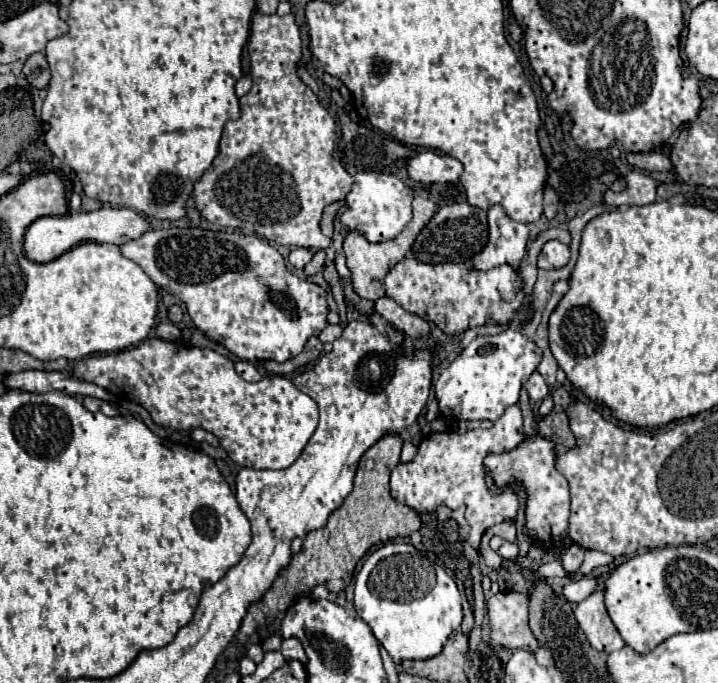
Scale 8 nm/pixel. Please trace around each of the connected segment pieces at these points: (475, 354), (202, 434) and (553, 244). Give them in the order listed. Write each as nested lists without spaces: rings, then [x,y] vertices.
[[[506,329],[498,335],[476,337],[440,375],[434,385],[440,413],[444,417],[468,421],[496,421],[506,407],[516,405],[522,383],[538,369],[542,361],[540,347],[518,329]]]
[[[192,429],[192,431],[190,431],[190,437],[192,437],[196,443],[208,441],[210,445],[218,445],[218,439],[216,439],[210,431],[204,431],[204,429]]]
[[[548,241],[538,255],[538,267],[540,269],[560,269],[568,263],[568,259],[570,259],[568,245],[560,241]]]

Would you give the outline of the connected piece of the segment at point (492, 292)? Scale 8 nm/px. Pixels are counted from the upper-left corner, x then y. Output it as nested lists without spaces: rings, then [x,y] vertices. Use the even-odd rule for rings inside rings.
[[[412,257],[394,265],[386,279],[386,295],[402,309],[434,323],[446,335],[460,335],[480,325],[524,325],[532,319],[532,303],[524,293],[520,271],[510,265],[498,265],[490,271],[478,271],[462,265],[422,265]]]

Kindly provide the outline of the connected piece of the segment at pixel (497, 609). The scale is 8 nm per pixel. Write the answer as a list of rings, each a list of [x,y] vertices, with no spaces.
[[[498,593],[488,599],[492,643],[506,649],[528,647],[542,667],[554,667],[554,653],[542,647],[528,627],[528,599],[520,593]]]

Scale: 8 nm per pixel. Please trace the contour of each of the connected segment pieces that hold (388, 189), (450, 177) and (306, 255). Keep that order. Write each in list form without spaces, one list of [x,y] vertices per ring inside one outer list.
[[[360,171],[354,175],[354,185],[346,197],[346,209],[340,219],[346,231],[354,229],[372,243],[394,239],[412,217],[412,199],[412,189],[406,187],[396,175]]]
[[[422,151],[408,161],[408,177],[416,183],[456,183],[462,173],[462,163],[454,157]]]
[[[296,247],[296,249],[292,249],[292,253],[290,253],[290,257],[288,257],[288,263],[290,263],[292,267],[296,267],[296,269],[302,269],[312,257],[314,257],[314,253],[312,253],[310,249],[306,249],[306,247]]]

